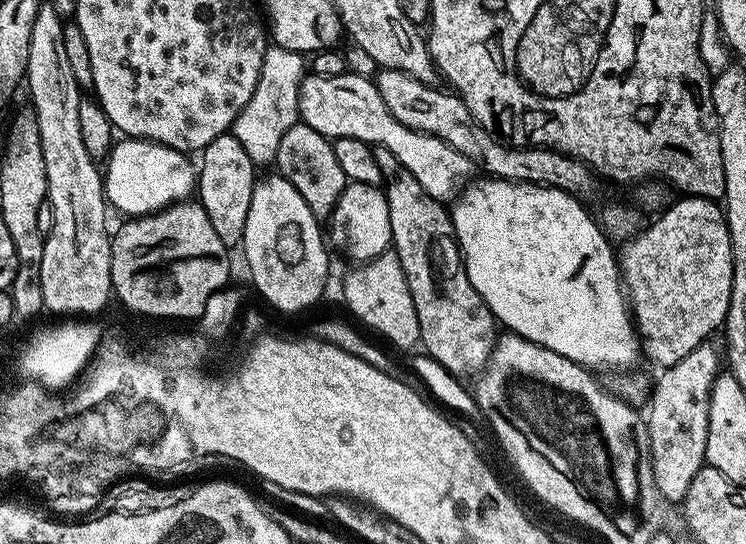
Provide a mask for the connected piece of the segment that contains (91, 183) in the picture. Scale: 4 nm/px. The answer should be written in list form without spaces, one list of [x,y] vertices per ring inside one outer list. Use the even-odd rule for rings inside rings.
[[[50,2],[41,3],[40,9],[38,10],[38,18],[34,18],[34,30],[30,30],[30,54],[28,55],[28,61],[26,62],[26,70],[24,71],[26,77],[26,88],[28,84],[28,96],[32,99],[32,104],[30,104],[30,110],[35,113],[36,121],[38,122],[38,138],[42,138],[42,158],[46,158],[46,182],[48,183],[48,203],[53,208],[53,225],[50,227],[50,232],[45,235],[44,238],[44,249],[42,250],[42,270],[40,271],[40,281],[42,282],[42,298],[44,299],[44,312],[50,314],[53,312],[53,317],[56,318],[92,318],[100,312],[108,304],[108,299],[111,301],[113,299],[114,293],[112,291],[112,241],[110,239],[110,228],[108,232],[108,212],[109,209],[106,207],[106,201],[104,199],[104,177],[102,175],[101,169],[98,167],[97,161],[93,160],[90,150],[86,150],[86,146],[82,142],[82,129],[80,123],[78,122],[78,106],[82,99],[82,90],[78,86],[78,82],[74,78],[74,74],[70,70],[70,58],[66,58],[66,49],[64,44],[64,39],[62,38],[62,30],[64,29],[66,20],[65,17],[59,16],[54,10],[54,6]]]

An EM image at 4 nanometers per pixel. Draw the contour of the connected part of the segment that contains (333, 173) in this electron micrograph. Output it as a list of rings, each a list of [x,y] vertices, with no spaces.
[[[302,122],[290,126],[290,130],[282,134],[274,168],[286,178],[286,182],[290,182],[290,186],[294,186],[294,190],[298,190],[298,194],[302,194],[302,198],[306,198],[306,206],[310,206],[318,218],[332,215],[333,206],[349,183],[346,174],[342,174],[342,166],[338,166],[338,158],[334,158],[332,140]]]

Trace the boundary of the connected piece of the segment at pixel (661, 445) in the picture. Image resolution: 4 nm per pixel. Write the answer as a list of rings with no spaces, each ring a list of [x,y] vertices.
[[[712,342],[699,344],[682,362],[663,369],[650,388],[646,412],[646,452],[652,455],[652,480],[668,500],[683,501],[694,474],[705,467],[706,434],[710,418],[710,390],[722,372],[722,352]]]

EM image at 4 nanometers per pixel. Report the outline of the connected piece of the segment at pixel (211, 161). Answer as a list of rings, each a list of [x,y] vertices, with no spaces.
[[[231,131],[214,138],[214,142],[210,142],[210,146],[199,153],[198,203],[206,210],[206,218],[210,218],[214,231],[226,246],[239,245],[244,239],[246,214],[250,214],[250,198],[254,194],[257,179],[257,165],[253,164],[250,154],[246,154],[242,142],[238,142]]]

